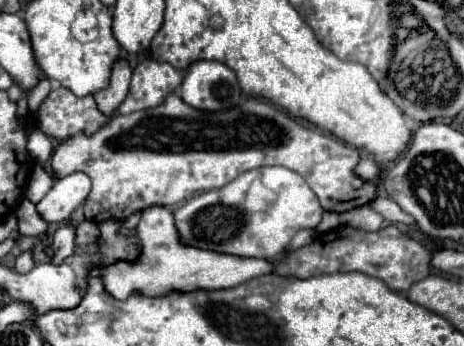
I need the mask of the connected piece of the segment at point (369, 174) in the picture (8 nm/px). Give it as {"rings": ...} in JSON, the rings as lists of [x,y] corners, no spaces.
{"rings":[[[362,158],[362,160],[358,162],[358,166],[356,166],[354,172],[356,172],[356,176],[360,176],[362,180],[372,180],[372,178],[378,176],[380,166],[378,166],[372,158]]]}

